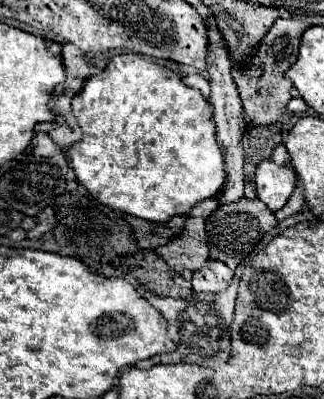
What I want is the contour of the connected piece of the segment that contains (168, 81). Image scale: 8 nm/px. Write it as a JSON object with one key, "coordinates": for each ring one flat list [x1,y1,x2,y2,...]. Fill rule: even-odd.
{"coordinates":[[133,53,113,55,101,73,85,79,71,107,85,135,83,141,69,151,77,181,111,209,165,223,175,215,183,215,195,203,217,195,227,181,209,99,203,97,201,91,185,85,183,75,169,67]]}

